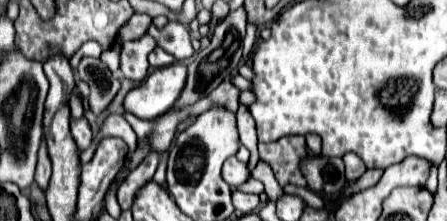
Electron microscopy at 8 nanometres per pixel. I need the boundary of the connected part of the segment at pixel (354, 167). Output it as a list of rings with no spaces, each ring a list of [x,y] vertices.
[[[353,152],[345,154],[343,160],[345,160],[345,176],[347,176],[347,181],[349,182],[356,181],[367,170],[365,164],[363,164],[363,160],[357,154],[353,154]]]

